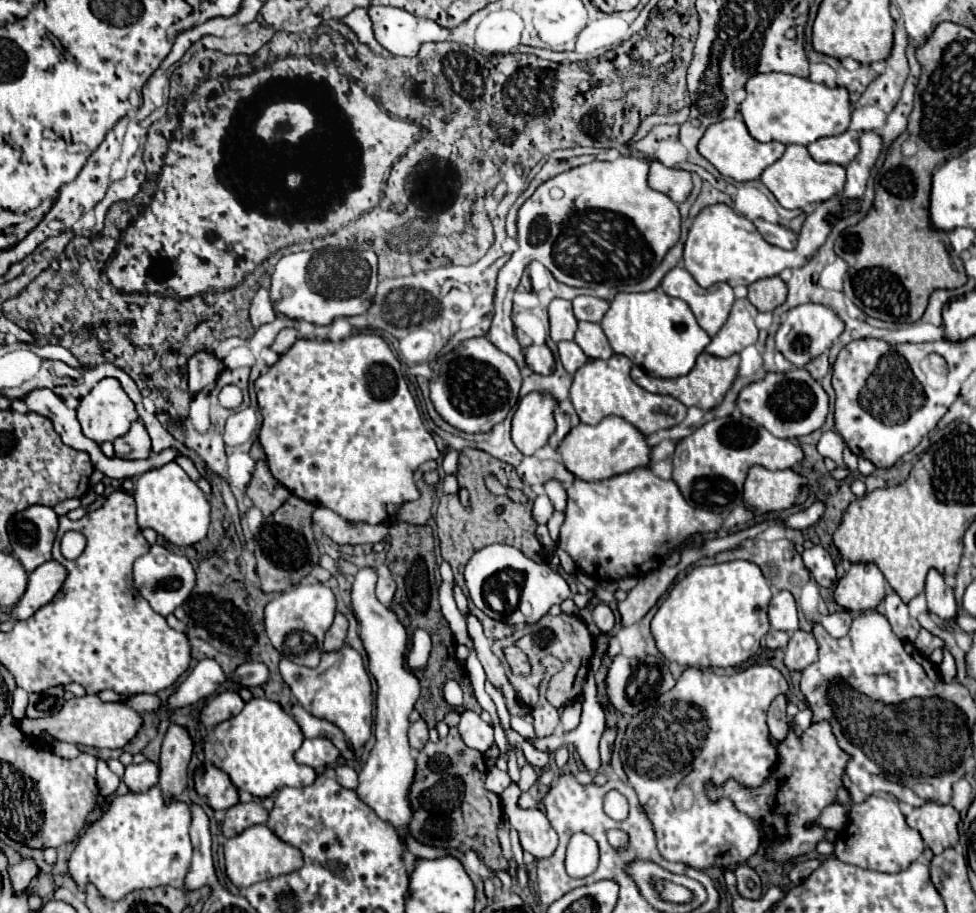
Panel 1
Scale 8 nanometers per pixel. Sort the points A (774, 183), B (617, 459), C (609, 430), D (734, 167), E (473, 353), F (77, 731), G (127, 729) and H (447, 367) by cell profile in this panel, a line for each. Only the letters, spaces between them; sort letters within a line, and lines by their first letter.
A
B C
D
E H
F G

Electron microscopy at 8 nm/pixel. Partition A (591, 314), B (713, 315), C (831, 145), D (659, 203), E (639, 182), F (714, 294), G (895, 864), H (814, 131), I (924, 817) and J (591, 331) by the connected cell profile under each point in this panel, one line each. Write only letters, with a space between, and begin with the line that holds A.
A
B F
C
D E
G
H
I
J

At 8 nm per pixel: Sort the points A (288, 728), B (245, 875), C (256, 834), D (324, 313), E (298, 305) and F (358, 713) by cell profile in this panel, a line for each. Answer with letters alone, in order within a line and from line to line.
A
B C
D E
F

